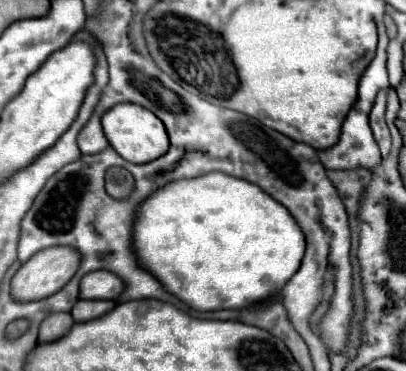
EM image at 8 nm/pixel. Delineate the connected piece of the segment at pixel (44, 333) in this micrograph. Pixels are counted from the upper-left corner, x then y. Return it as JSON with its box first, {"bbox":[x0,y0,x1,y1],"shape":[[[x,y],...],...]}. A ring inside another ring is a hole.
{"bbox":[38,312,74,342],"shape":[[[68,312],[50,314],[40,324],[38,342],[56,342],[58,338],[62,338],[62,334],[68,334],[70,332],[70,326],[74,326],[74,318],[70,318]]]}

